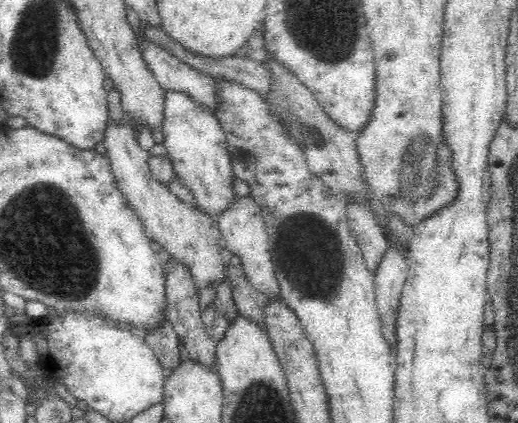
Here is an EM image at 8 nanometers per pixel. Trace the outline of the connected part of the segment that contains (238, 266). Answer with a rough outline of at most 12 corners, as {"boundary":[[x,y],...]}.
{"boundary":[[238,254],[229,259],[228,285],[237,313],[266,329],[264,308]]}

